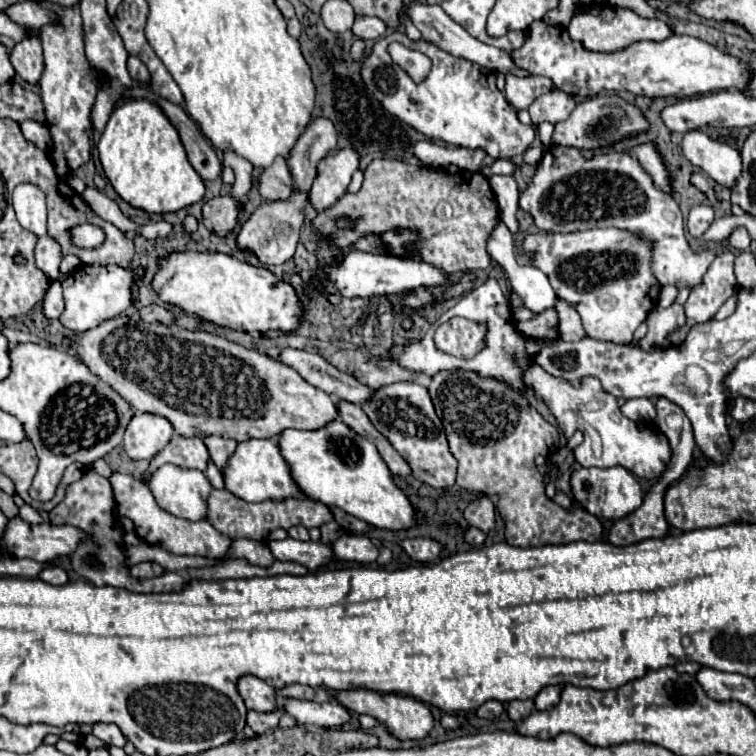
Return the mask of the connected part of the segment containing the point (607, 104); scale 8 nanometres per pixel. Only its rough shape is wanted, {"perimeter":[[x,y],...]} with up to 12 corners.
{"perimeter":[[599,95],[555,123],[555,145],[595,149],[647,131],[641,109]]}

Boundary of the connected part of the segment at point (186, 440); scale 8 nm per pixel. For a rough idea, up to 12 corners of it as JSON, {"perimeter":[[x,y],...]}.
{"perimeter":[[173,435],[151,459],[145,477],[163,463],[205,471],[209,453],[201,437]]}

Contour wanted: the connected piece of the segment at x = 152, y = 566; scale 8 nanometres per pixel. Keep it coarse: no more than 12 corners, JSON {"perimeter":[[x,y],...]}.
{"perimeter":[[141,561],[131,565],[131,575],[137,579],[163,575],[159,563]]}

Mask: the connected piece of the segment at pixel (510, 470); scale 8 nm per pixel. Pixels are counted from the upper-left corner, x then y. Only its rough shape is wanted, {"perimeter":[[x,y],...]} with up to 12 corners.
{"perimeter":[[441,371],[431,399],[457,485],[499,495],[515,547],[601,541],[545,495],[559,431],[525,395]]}

